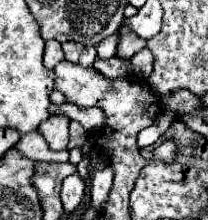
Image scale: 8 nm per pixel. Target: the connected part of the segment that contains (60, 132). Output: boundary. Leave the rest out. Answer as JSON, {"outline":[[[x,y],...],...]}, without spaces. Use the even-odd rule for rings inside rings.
{"outline":[[[51,115],[51,117],[39,127],[39,131],[43,133],[47,145],[49,145],[53,151],[67,149],[67,143],[69,143],[69,133],[67,133],[69,121],[71,121],[71,119],[69,119],[67,115]]]}

